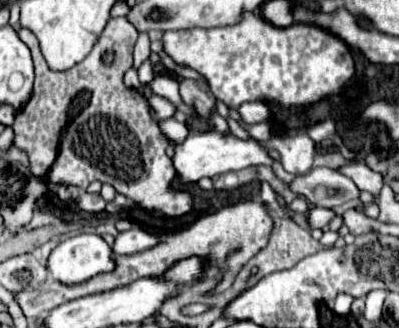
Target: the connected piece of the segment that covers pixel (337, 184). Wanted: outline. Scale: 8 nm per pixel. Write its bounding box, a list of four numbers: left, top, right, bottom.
[289,167,359,207]

